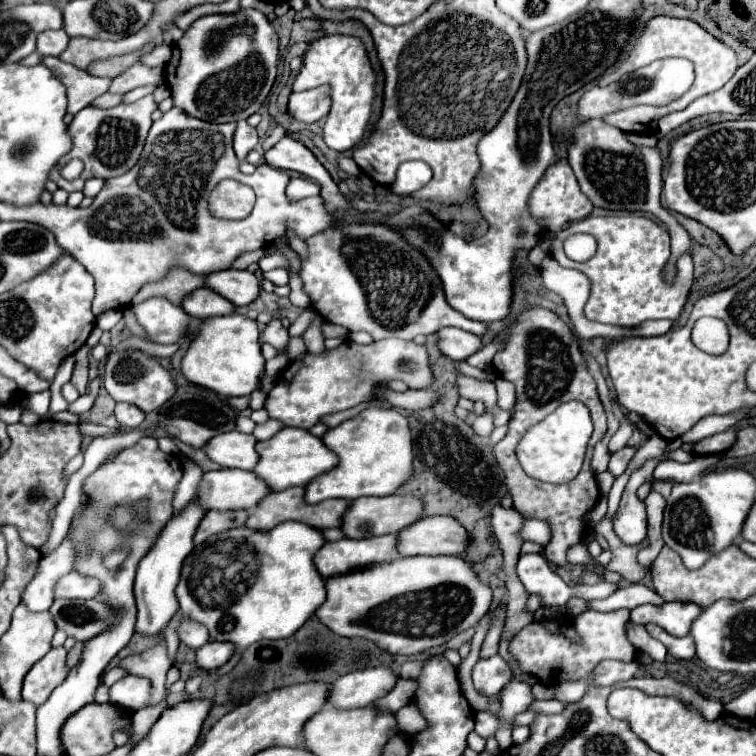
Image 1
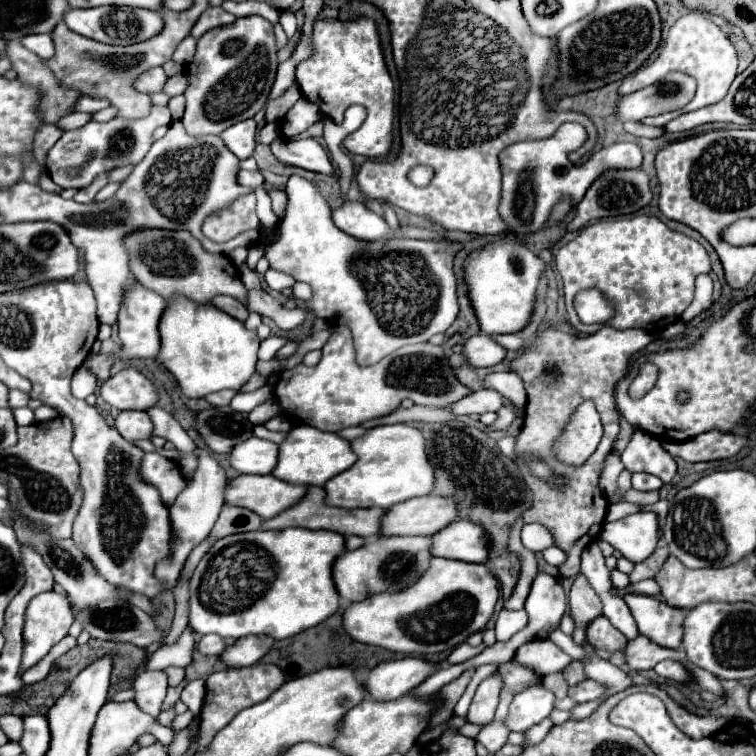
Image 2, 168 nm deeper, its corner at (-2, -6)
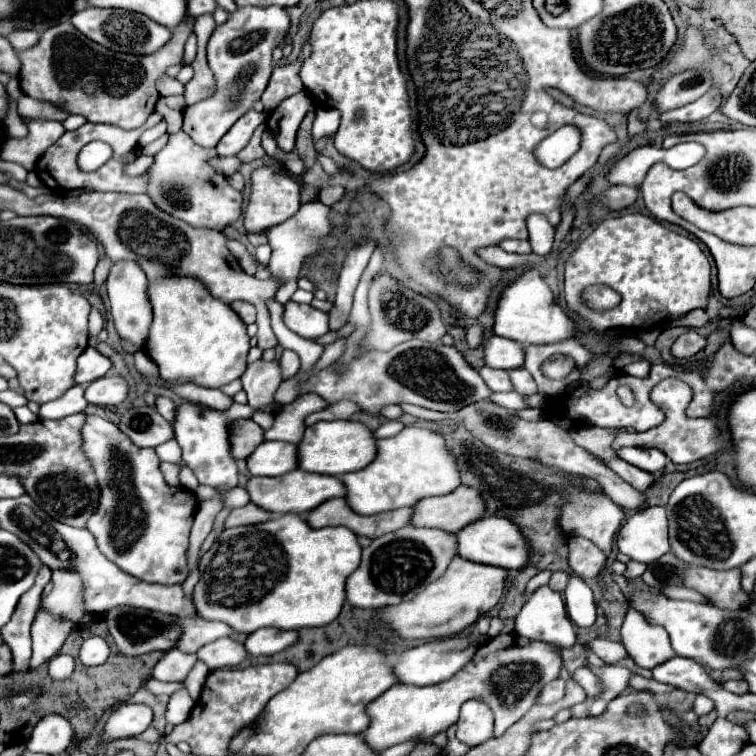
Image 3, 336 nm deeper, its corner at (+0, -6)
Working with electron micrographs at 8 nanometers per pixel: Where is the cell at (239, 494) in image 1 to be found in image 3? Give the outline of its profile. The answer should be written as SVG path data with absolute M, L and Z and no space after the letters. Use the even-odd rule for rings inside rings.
M302 469L290 471L280 477L252 477L248 481L246 489L250 493L252 503L256 503L258 507L264 507L272 513L308 513L328 499L346 497L346 487L338 477L308 473Z

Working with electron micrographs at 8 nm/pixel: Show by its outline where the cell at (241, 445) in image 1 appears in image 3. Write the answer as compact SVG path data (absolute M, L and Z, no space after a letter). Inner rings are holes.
M264 441L262 447L256 447L256 451L248 457L248 471L252 475L262 475L262 477L280 477L286 471L298 469L298 445L286 443L286 441Z

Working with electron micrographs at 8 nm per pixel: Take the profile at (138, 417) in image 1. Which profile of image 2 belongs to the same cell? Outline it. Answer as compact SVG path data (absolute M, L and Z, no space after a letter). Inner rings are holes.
M120 411L114 421L114 427L128 441L150 439L152 433L152 421L144 411Z

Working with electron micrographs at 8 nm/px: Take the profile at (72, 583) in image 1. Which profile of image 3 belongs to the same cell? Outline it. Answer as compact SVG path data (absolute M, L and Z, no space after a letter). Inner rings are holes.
M184 619L184 639L180 639L178 649L184 653L196 653L204 643L216 641L220 637L232 635L232 627L220 621L206 621L206 619Z

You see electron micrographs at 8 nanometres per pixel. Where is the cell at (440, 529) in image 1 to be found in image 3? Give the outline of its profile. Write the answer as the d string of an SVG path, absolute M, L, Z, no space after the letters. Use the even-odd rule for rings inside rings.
M484 517L476 523L470 523L458 533L458 555L464 555L466 559L472 559L476 563L486 565L498 565L504 569L524 569L530 551L528 551L528 539L520 531L520 527L506 517Z

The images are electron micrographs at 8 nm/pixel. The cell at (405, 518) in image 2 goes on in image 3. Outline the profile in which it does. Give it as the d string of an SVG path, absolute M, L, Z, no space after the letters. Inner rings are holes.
M462 485L450 495L428 497L414 505L412 525L440 525L444 531L460 531L462 527L478 521L486 511L486 501L474 487Z

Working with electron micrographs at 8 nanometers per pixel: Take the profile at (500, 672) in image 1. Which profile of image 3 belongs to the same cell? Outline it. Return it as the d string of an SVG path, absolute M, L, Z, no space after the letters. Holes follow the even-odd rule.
M468 701L460 709L460 719L456 723L458 731L456 737L466 743L468 747L476 747L488 739L492 739L494 733L494 719L492 711L486 703L480 701Z

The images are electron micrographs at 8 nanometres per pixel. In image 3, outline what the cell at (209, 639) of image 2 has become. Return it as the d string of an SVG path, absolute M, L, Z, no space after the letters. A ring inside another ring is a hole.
M222 637L218 641L212 641L204 647L198 649L198 659L208 665L210 671L214 669L226 669L226 667L236 667L242 661L250 657L246 647L242 643L232 641L230 637Z

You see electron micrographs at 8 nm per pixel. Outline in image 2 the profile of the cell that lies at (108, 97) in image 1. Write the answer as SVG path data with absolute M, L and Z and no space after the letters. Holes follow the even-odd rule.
M72 113L72 115L64 117L64 119L60 119L60 121L58 121L58 127L66 129L66 131L76 129L76 127L82 127L84 123L92 121L92 115L94 115L94 113Z

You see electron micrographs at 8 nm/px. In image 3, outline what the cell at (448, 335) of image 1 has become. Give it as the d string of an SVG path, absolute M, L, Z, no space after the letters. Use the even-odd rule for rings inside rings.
M494 335L486 347L484 347L484 353L486 353L486 365L488 367L494 367L494 369L518 369L524 365L524 347L512 339L506 339L506 337L498 337Z

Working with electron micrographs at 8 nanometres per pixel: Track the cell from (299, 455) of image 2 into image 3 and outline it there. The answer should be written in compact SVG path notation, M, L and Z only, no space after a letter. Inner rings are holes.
M318 421L306 427L304 439L298 443L298 465L304 471L322 475L344 475L364 469L376 457L374 431L360 421Z

